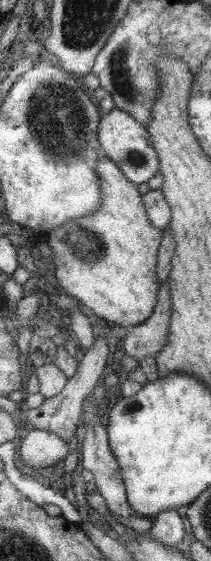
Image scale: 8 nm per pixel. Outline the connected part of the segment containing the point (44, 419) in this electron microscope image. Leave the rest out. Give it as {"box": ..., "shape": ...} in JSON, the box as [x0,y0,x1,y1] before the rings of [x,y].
{"box":[25,334,108,442],"shape":[[[106,334],[95,336],[95,341],[91,344],[91,347],[85,351],[81,357],[81,361],[76,364],[73,373],[69,374],[69,381],[65,384],[63,391],[60,391],[53,397],[44,399],[39,407],[27,409],[25,412],[25,423],[28,427],[55,432],[57,437],[61,438],[63,442],[69,442],[77,427],[77,420],[80,417],[83,399],[95,387],[99,375],[103,373],[108,352],[105,336]]]}

